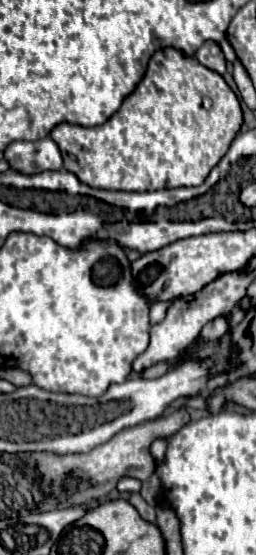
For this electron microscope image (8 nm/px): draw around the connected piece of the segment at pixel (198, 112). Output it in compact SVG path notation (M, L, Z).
M166 47L150 57L142 81L104 125L80 127L60 123L52 129L50 137L56 141L62 153L64 169L72 171L82 183L112 191L158 191L168 187L202 185L210 169L228 151L232 139L240 131L240 125L240 101L222 75L204 67L198 63L198 59L184 55L174 47Z

